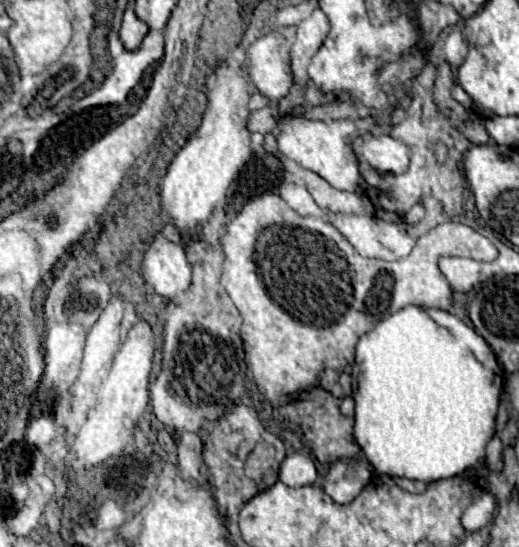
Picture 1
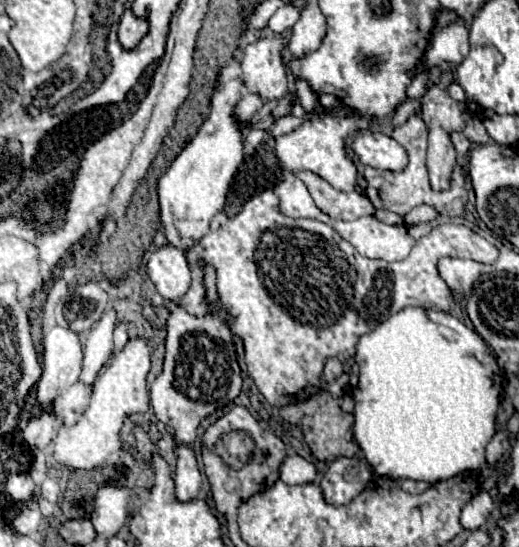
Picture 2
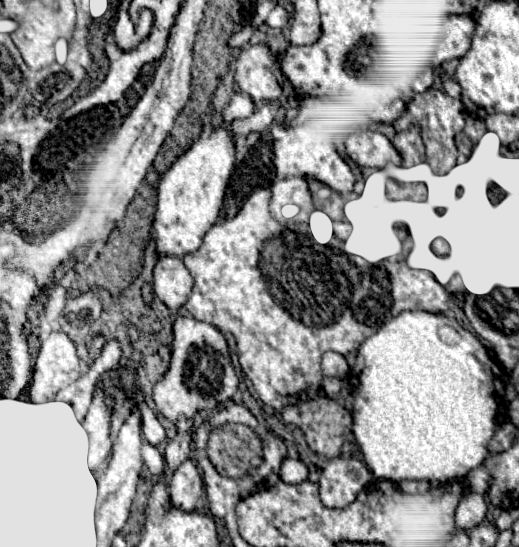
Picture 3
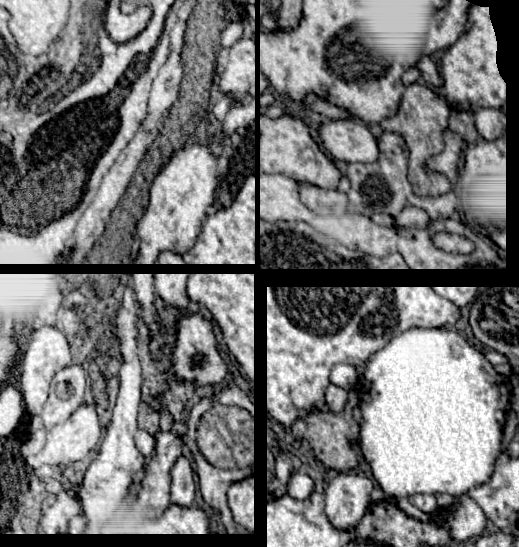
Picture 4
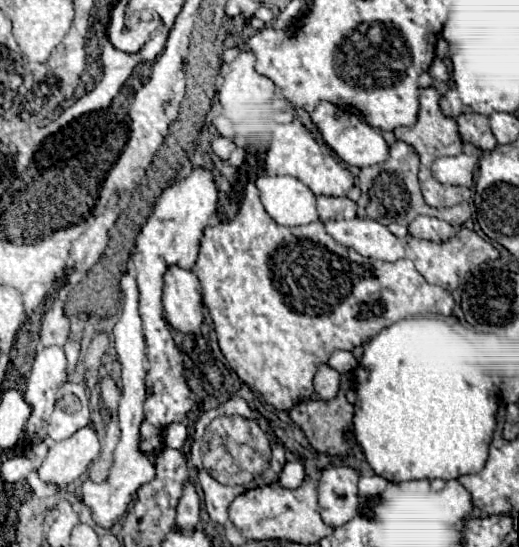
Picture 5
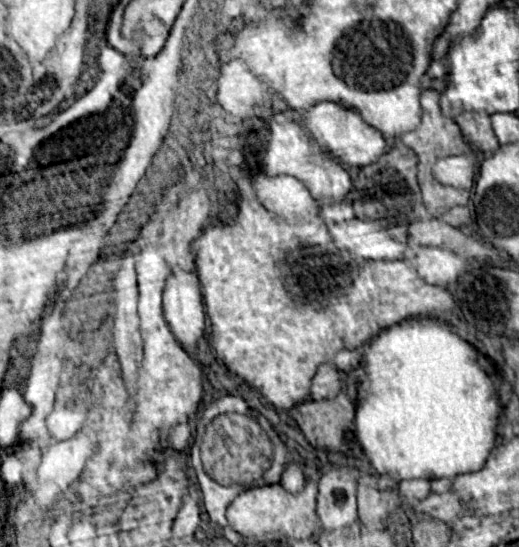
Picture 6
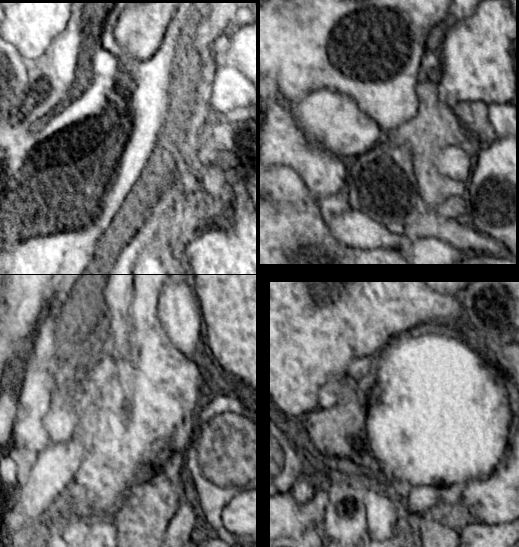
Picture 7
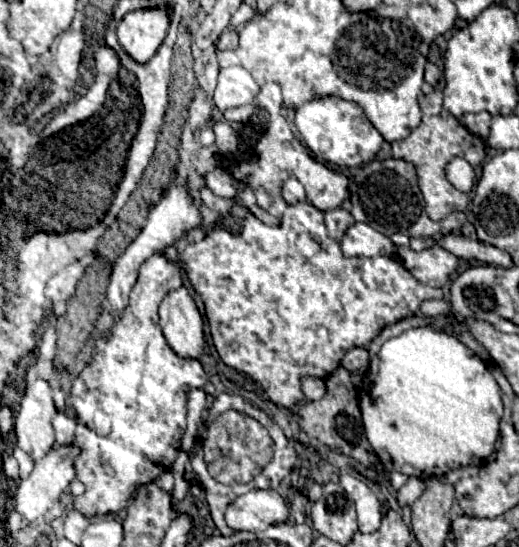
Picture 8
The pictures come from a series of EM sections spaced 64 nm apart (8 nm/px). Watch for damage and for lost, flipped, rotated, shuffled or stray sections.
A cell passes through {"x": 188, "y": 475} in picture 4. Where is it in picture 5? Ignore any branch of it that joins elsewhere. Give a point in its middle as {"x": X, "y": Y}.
{"x": 189, "y": 514}

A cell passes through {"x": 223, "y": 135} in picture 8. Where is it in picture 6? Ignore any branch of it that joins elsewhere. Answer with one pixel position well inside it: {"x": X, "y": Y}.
{"x": 239, "y": 92}

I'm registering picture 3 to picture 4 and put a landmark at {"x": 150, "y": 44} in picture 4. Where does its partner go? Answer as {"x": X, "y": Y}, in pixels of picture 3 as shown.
{"x": 155, "y": 54}

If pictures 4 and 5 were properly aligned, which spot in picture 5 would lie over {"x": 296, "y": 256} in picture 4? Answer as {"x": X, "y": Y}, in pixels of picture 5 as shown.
{"x": 309, "y": 261}

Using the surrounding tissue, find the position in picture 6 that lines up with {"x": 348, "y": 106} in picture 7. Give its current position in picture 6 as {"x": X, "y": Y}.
{"x": 352, "y": 116}

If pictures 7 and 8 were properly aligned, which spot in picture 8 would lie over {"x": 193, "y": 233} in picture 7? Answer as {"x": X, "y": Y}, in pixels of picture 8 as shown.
{"x": 197, "y": 231}

